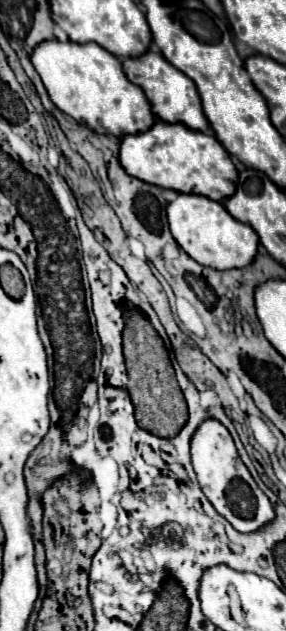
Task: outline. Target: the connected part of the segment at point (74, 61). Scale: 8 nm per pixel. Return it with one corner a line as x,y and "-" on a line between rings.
44,41
34,49
30,59
54,105
80,125
102,135
124,137
142,133
156,123
150,101
146,101
146,95
138,85
128,81
122,61
98,43
80,45
74,41

